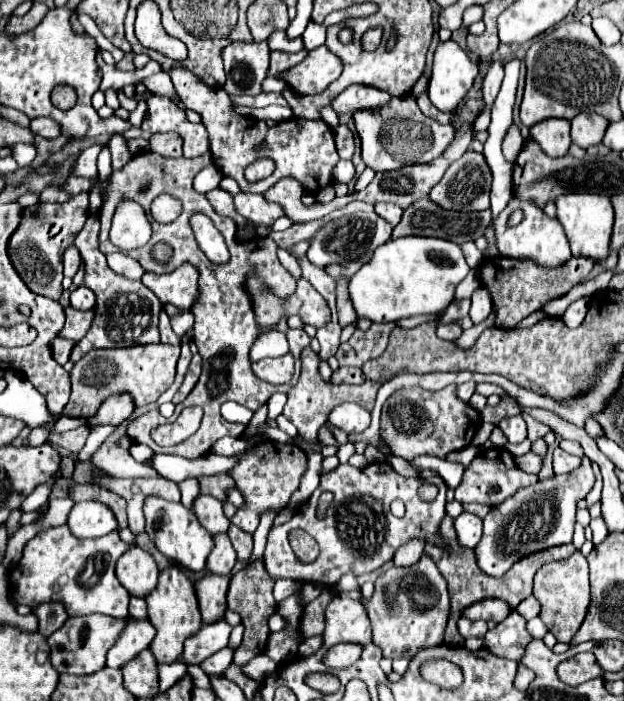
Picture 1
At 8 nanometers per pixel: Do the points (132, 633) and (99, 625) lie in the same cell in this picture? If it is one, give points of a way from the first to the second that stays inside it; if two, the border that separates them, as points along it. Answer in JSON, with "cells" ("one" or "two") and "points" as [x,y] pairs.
{"cells":"two","points":[[106,667],[107,652],[113,647],[119,634],[123,631],[126,619]]}

